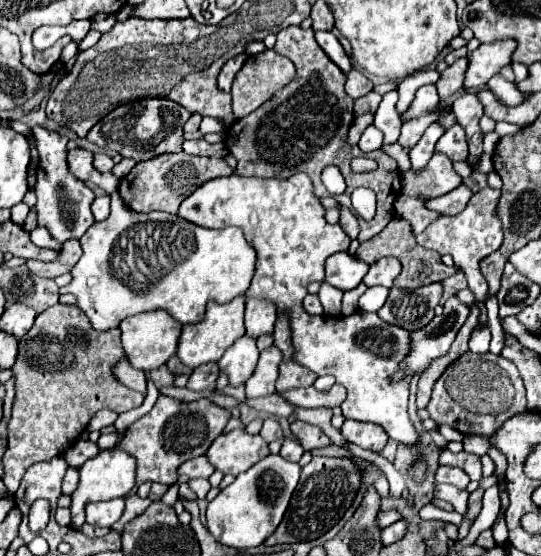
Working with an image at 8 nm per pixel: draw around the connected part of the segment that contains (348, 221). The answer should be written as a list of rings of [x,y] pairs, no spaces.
[[[341,208],[341,220],[339,220],[341,228],[347,232],[349,238],[357,238],[359,234],[359,224],[357,224],[357,216],[351,214],[347,208]]]

